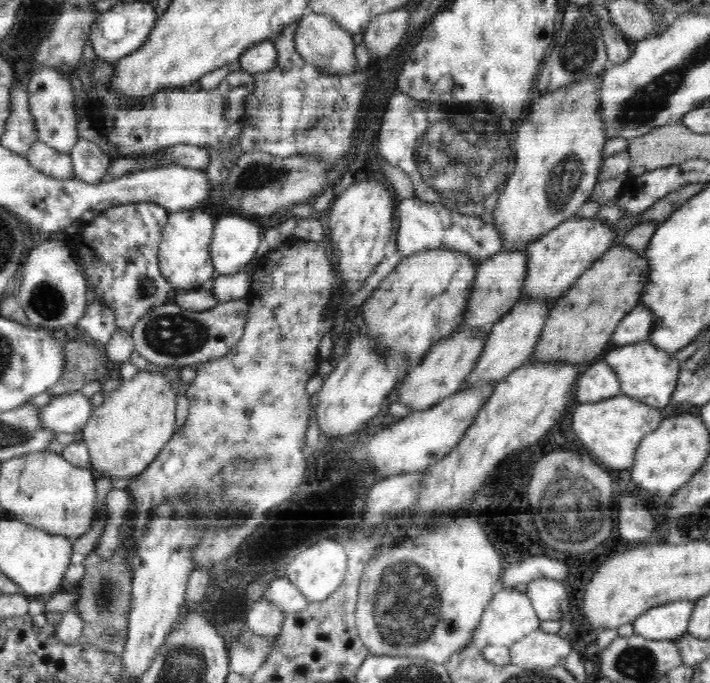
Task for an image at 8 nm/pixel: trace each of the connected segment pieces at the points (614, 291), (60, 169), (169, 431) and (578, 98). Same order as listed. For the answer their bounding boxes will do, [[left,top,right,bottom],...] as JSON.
[[530,243,648,365],[25,138,74,180],[83,369,177,480],[492,73,606,252]]

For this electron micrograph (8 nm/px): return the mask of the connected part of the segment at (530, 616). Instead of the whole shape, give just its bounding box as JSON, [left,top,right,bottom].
[472,589,540,651]

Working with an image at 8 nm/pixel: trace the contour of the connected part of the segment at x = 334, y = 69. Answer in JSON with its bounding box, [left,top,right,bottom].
[294,10,359,76]

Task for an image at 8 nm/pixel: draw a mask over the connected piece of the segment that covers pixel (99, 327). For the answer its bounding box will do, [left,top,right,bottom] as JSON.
[76,300,116,345]

